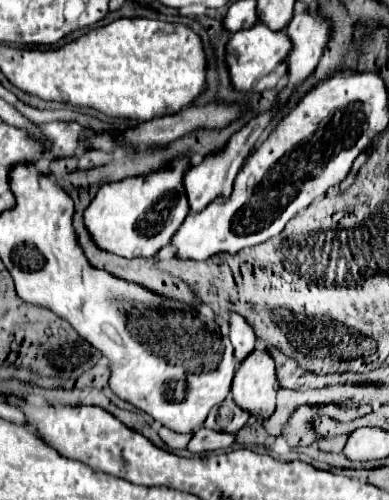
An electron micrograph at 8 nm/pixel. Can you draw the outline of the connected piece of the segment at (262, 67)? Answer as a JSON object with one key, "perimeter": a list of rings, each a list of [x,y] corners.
{"perimeter":[[[258,22],[248,30],[236,32],[226,46],[226,52],[228,52],[226,58],[228,58],[234,88],[242,92],[264,92],[268,88],[274,88],[288,72],[286,58],[290,50],[292,50],[292,44],[290,44],[290,38],[286,36],[286,30],[272,32],[270,28],[266,28],[266,24]]]}

